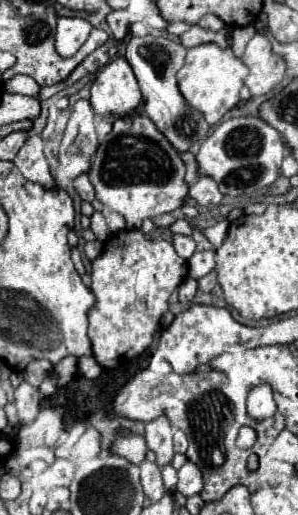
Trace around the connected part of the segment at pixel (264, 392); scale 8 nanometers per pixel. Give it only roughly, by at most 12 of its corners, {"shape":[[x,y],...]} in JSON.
{"shape":[[262,382],[248,394],[248,414],[268,418],[276,412],[272,386]]}

